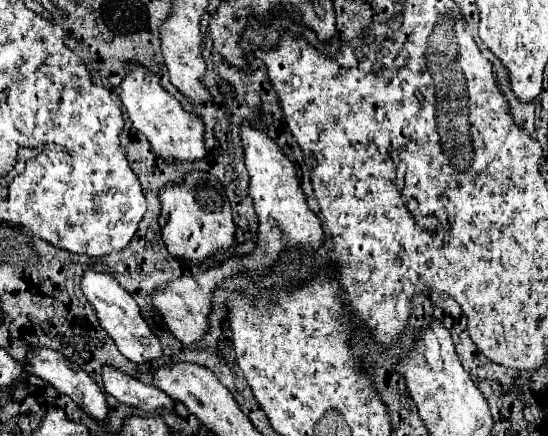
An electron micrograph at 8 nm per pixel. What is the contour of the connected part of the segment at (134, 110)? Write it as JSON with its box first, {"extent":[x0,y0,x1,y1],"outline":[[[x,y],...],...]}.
{"extent":[120,62,204,160],"outline":[[[138,62],[126,64],[128,74],[120,84],[120,102],[128,112],[136,130],[140,130],[154,152],[166,160],[202,160],[204,148],[204,120],[188,112],[172,94],[160,86],[160,78]]]}

